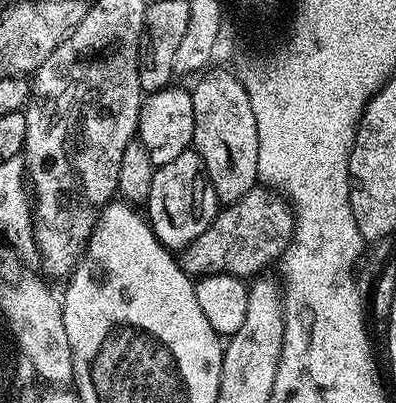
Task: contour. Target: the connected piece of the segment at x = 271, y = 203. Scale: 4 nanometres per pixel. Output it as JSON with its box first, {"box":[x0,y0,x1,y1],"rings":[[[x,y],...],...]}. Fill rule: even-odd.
{"box":[179,187,294,279],"rings":[[[267,187],[251,189],[233,205],[225,205],[216,218],[179,254],[180,266],[193,279],[225,273],[231,277],[252,279],[268,264],[279,262],[292,241],[294,218],[287,201]]]}

